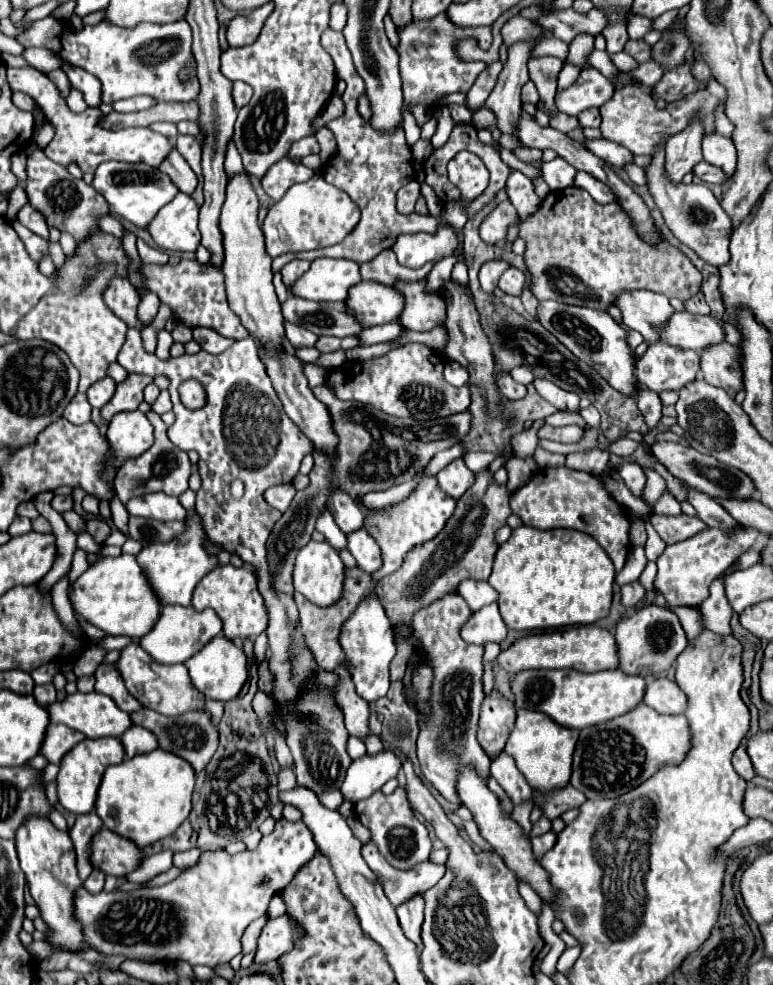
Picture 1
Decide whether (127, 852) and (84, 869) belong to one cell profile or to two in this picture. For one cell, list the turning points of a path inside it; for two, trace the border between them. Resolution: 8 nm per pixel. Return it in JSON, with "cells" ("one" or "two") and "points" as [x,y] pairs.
{"cells":"two","points":[[93,869],[92,863],[89,859],[89,847],[92,841],[92,836],[96,835],[103,827]]}

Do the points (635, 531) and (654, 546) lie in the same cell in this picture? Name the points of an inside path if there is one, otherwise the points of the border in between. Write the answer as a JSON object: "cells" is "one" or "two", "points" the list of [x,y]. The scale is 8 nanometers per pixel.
{"cells":"two","points":[[643,520],[645,522],[645,531],[647,532],[647,541],[644,545]]}

